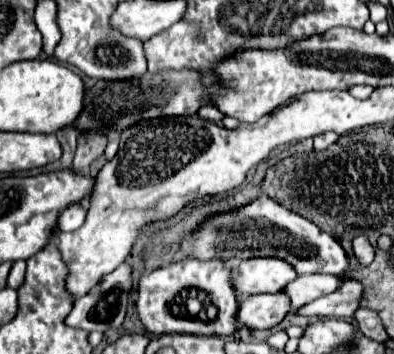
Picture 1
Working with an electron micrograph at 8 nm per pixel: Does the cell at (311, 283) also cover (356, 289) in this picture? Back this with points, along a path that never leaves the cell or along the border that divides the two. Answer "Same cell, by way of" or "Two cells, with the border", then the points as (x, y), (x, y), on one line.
Two cells, with the border (296, 310), (316, 298), (321, 298), (335, 292), (344, 280)

